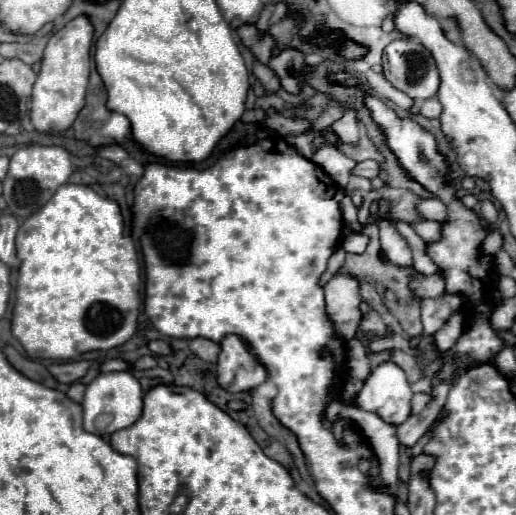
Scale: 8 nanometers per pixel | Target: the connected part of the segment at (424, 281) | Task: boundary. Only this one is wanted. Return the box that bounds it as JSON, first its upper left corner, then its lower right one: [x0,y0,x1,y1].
[409,274,445,298]

